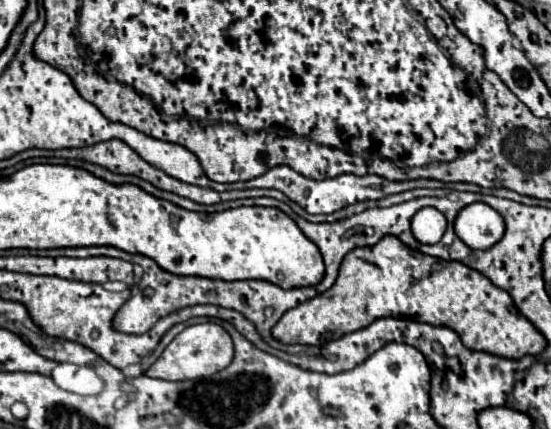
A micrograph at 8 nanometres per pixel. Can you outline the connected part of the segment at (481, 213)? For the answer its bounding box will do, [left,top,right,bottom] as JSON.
[455,203,505,249]

